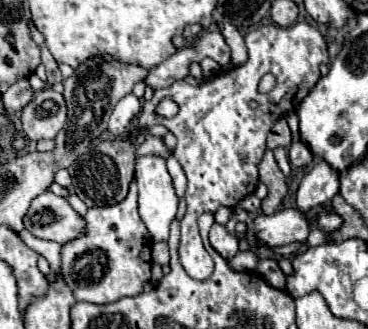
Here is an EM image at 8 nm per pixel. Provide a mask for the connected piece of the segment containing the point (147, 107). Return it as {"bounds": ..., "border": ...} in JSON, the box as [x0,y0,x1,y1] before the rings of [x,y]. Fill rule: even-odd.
{"bounds":[133,23,329,281],"border":[[[295,23],[293,27],[263,25],[257,31],[247,33],[245,43],[249,49],[249,59],[245,65],[233,67],[227,73],[217,73],[215,79],[209,79],[201,85],[191,85],[179,79],[171,87],[155,91],[153,99],[143,103],[133,129],[137,131],[151,125],[165,125],[177,137],[175,159],[181,163],[187,175],[187,213],[181,221],[179,259],[187,275],[197,281],[205,281],[213,273],[213,259],[205,251],[199,237],[199,215],[215,213],[221,205],[235,207],[243,197],[255,193],[259,183],[257,163],[267,149],[267,133],[277,119],[299,107],[301,99],[321,77],[319,63],[329,61],[323,35],[309,23]],[[265,73],[273,73],[277,77],[277,87],[267,95],[261,95],[257,85]],[[163,97],[173,97],[179,105],[179,113],[173,119],[157,117],[153,113],[155,105]],[[251,101],[257,101],[259,109],[251,109]]]}

